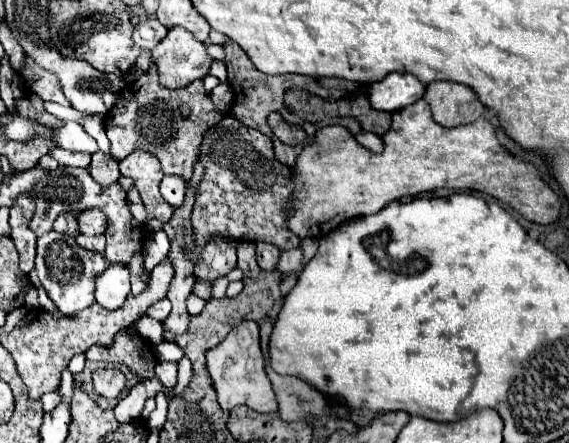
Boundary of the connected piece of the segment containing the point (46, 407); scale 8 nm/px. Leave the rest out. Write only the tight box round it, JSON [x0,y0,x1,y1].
[41,391,61,413]

